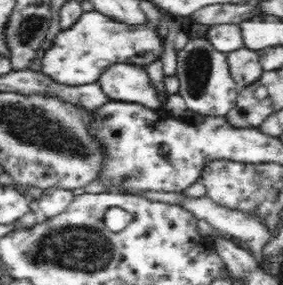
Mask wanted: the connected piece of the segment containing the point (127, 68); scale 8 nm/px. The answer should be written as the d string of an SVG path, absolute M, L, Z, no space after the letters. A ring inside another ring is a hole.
M128 62L109 65L99 83L111 99L140 103L147 109L162 108L161 92L145 66Z

